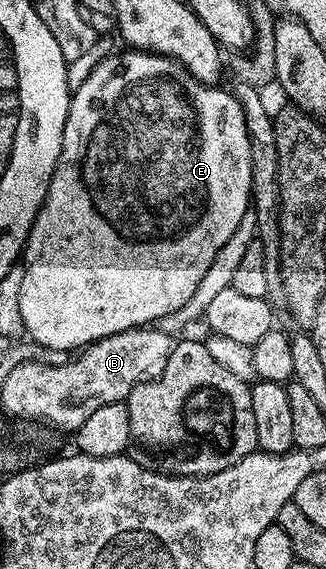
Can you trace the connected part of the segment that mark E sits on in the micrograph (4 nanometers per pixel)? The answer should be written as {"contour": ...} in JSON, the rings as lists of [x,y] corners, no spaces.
{"contour":[[[133,48],[125,52],[127,54],[122,55],[114,52],[103,59],[84,84],[72,91],[62,151],[59,152],[44,204],[26,239],[22,279],[18,282],[18,314],[22,317],[23,328],[30,333],[27,334],[29,341],[53,350],[74,352],[116,332],[158,324],[162,317],[183,307],[205,272],[211,268],[220,248],[224,247],[252,206],[252,148],[242,106],[233,93],[214,90],[218,88],[182,90],[184,71],[180,63],[165,54],[148,54]]]}

